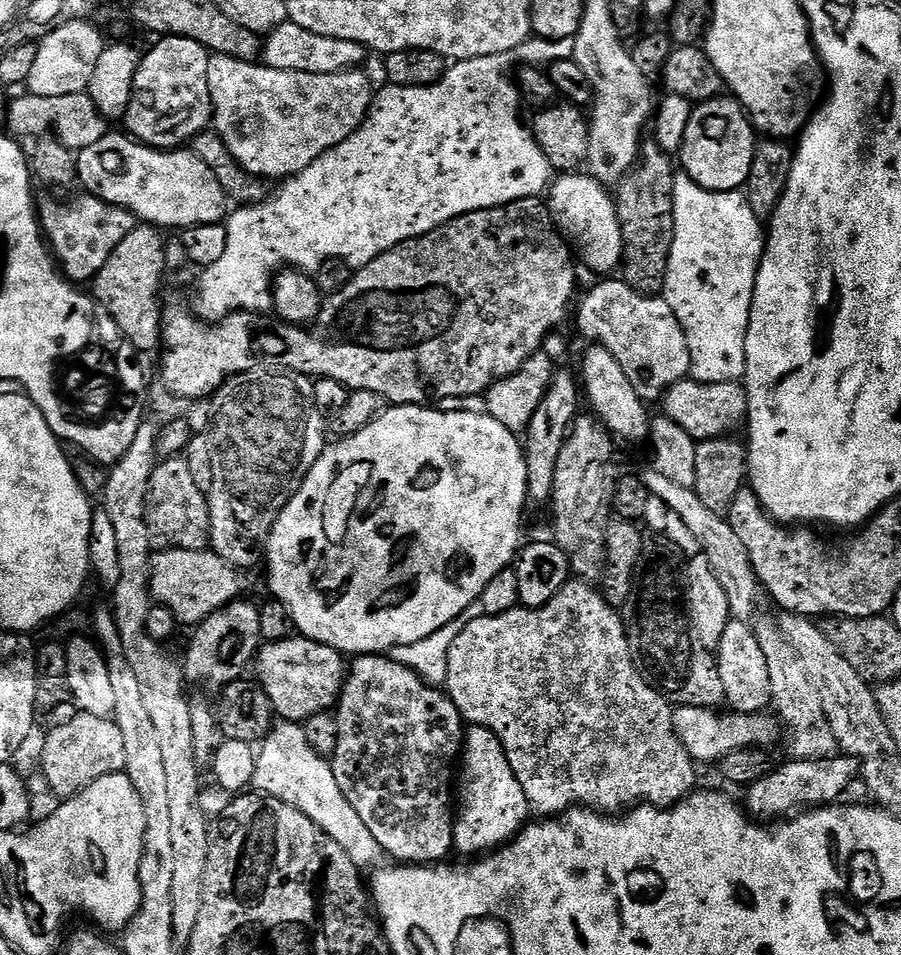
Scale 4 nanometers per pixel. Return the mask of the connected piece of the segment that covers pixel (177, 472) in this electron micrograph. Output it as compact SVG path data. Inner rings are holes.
M164 458L152 472L146 494L148 529L161 545L186 550L204 550L210 541L210 510L207 495L194 483L190 466L184 458Z

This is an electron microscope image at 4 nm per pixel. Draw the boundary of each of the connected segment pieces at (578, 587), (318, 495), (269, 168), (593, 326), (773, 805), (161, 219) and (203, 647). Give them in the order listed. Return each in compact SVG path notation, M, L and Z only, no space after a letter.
M579 578L569 579L567 584L550 598L550 602L541 608L525 608L517 606L506 613L496 616L484 615L470 621L462 634L454 639L449 652L449 670L446 691L458 706L461 716L469 725L489 728L502 742L506 750L506 758L526 794L531 811L537 817L551 818L567 812L570 808L583 806L601 814L620 814L637 806L655 806L670 808L680 803L686 796L691 796L696 784L697 761L693 760L686 746L676 733L675 722L672 720L673 705L663 692L657 690L646 679L636 661L632 659L632 651L628 645L628 635L624 629L624 617L608 602L603 591L596 592L591 583Z
M424 404L388 406L362 430L358 430L352 436L346 436L332 442L336 444L329 443L325 447L323 454L318 458L318 462L314 462L314 466L306 474L302 486L290 498L290 502L284 507L280 512L279 518L274 522L266 545L266 565L268 564L271 576L268 582L269 586L272 587L271 595L275 599L282 601L286 606L286 610L290 610L295 631L307 640L330 646L341 654L349 654L348 652L352 652L351 654L388 654L391 653L394 647L410 646L411 643L421 642L424 638L428 638L430 634L434 634L435 631L442 629L451 620L457 619L472 603L479 601L490 580L498 575L500 571L507 569L517 559L522 547L520 527L524 524L524 503L529 503L530 500L528 479L526 478L526 458L524 457L524 450L517 433L506 430L506 426L502 426L502 422L498 422L484 410L480 410L480 412L439 412L436 408L439 407L425 406Z
M219 54L209 55L208 81L210 82L210 94L212 95L214 128L216 124L217 130L221 132L225 142L228 143L231 154L238 160L236 162L239 164L239 167L247 172L248 175L263 178L265 181L280 178L282 176L284 177L280 179L294 177L302 170L306 170L306 166L313 164L323 152L329 152L334 146L346 142L346 138L350 138L350 134L354 134L354 130L358 130L362 126L362 122L365 118L368 117L368 111L372 109L374 87L372 88L371 78L368 77L366 73L360 71L364 70L345 70L343 72L331 72L330 74L295 72L294 70L278 70L277 68L270 68L260 62L240 60L237 56L221 56Z
M604 278L596 284L579 301L580 313L576 316L576 324L584 336L596 336L602 347L610 350L614 358L626 370L626 378L630 378L630 386L638 390L640 397L646 402L659 401L669 388L673 388L679 380L691 373L690 350L686 346L686 334L670 306L659 295L645 294L634 290L620 278Z
M837 754L827 760L789 759L789 764L773 767L767 775L753 784L747 785L749 817L759 818L764 822L776 822L781 818L791 817L801 810L823 808L837 803L836 800L852 783L857 783L860 776L860 761L853 756Z
M109 132L105 135L101 142L96 142L92 146L88 146L79 151L77 157L77 168L79 170L80 179L82 184L89 186L87 188L93 195L99 196L103 203L108 203L116 206L117 208L124 209L125 211L131 212L137 219L140 219L143 223L152 225L156 228L177 228L177 230L183 230L190 228L196 224L219 224L223 223L228 216L228 204L230 200L228 197L227 189L223 184L221 175L219 176L210 168L209 164L202 160L196 153L190 151L190 148L179 148L179 149L159 149L153 148L150 145L142 144L136 141L129 135L115 134L115 132Z
M245 598L230 601L225 608L218 609L210 614L201 624L195 625L192 641L188 644L188 653L182 656L184 679L189 685L200 686L205 680L213 684L216 690L223 689L224 685L241 679L244 672L249 671L250 665L255 661L256 653L261 646L259 607Z

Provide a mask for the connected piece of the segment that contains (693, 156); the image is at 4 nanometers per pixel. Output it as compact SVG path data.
M719 94L693 107L678 160L682 168L684 163L683 171L698 186L711 192L734 192L748 183L757 143L758 133L744 105L731 95Z

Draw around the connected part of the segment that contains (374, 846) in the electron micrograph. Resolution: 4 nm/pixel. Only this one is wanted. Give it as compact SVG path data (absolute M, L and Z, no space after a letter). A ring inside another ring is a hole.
M277 723L264 737L258 748L251 787L261 796L273 796L275 800L302 810L306 818L313 820L325 834L334 838L334 842L338 842L338 846L342 846L342 850L346 850L346 854L350 854L357 868L375 869L381 863L379 860L385 859L386 853L382 846L378 846L378 842L374 842L374 834L366 830L354 806L346 802L346 794L338 790L331 763L314 750L299 723Z

